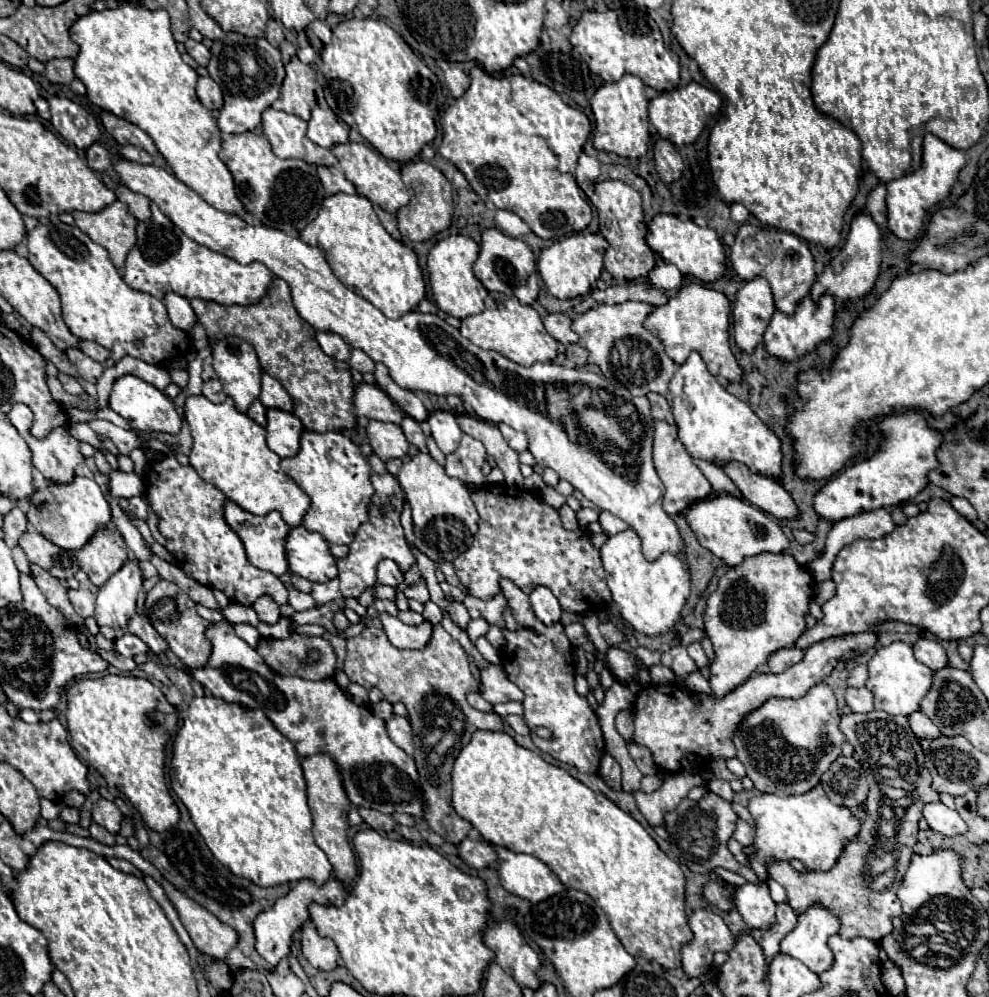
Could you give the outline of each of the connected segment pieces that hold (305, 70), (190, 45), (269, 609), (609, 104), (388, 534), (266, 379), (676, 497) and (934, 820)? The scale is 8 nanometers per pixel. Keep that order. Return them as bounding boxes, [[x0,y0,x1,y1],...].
[[273,57,331,119],[185,39,209,65],[251,595,281,623],[591,75,649,159],[337,473,415,597],[259,373,293,411],[653,421,713,515],[923,803,967,837]]

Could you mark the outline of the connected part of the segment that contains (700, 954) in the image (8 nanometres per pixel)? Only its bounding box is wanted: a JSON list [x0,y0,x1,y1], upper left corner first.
[683,911,735,977]

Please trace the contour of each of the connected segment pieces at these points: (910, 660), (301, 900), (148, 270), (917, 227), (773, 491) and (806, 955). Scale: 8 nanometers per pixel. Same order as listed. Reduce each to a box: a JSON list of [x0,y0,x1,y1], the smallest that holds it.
[[865,641,933,715],[255,877,347,967],[123,203,273,305],[887,133,965,241],[723,463,799,519],[781,907,839,973]]

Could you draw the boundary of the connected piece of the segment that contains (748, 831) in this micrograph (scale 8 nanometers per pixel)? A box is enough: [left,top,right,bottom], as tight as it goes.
[733,819,755,845]

